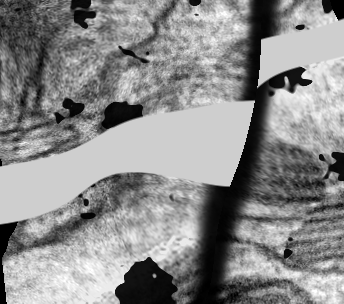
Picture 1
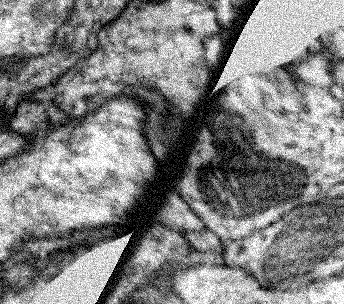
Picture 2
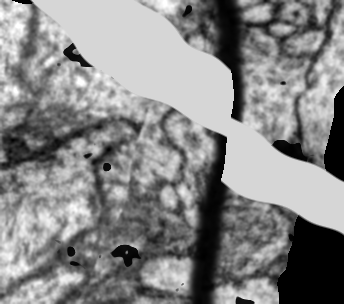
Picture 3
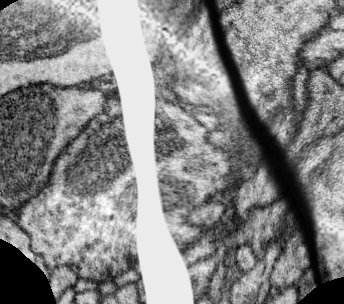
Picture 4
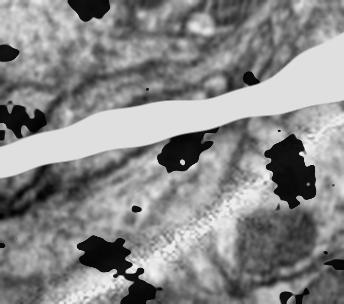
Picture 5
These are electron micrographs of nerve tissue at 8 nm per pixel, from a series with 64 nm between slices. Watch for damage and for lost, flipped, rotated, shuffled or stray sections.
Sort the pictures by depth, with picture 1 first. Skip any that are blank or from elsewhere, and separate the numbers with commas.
1, 2, 3, 4, 5

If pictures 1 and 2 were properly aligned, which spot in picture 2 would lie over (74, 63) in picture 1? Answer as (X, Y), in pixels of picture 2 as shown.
(39, 66)

